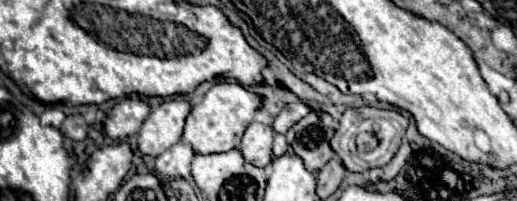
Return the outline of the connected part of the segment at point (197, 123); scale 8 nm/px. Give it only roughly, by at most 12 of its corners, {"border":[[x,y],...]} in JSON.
{"border":[[215,84],[193,104],[183,140],[197,154],[239,148],[263,96]]}

